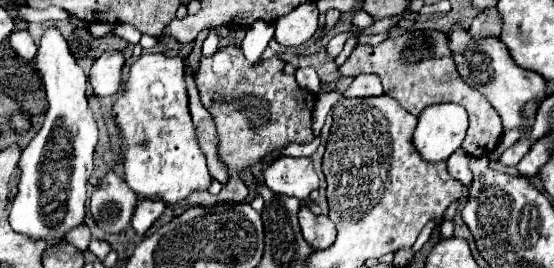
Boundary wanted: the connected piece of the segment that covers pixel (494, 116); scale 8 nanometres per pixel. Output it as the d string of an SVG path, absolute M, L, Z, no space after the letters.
M415 30L399 38L387 38L377 46L357 46L353 54L347 58L347 62L339 66L339 72L343 76L353 78L359 74L377 74L381 78L385 94L395 98L407 112L415 116L419 116L425 106L431 106L435 102L461 104L469 114L469 130L463 142L463 150L469 156L489 156L499 144L499 138L503 134L501 116L479 90L471 88L461 80L447 44L447 36L443 32Z

